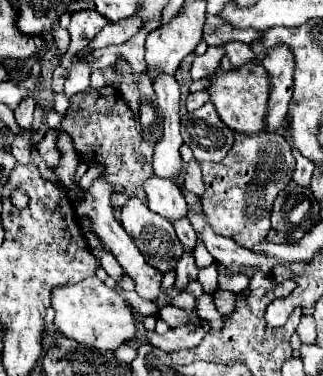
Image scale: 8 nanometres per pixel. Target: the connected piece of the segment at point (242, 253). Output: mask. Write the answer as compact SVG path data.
M193 209L187 211L187 219L191 221L197 237L203 241L203 245L207 247L207 251L213 255L215 261L223 263L229 269L245 269L249 265L259 265L261 273L265 273L265 275L269 275L273 271L273 267L277 265L277 259L255 255L249 249L239 247L235 241L213 233L211 225L207 223L207 219L203 215L205 215L203 211L193 211Z

